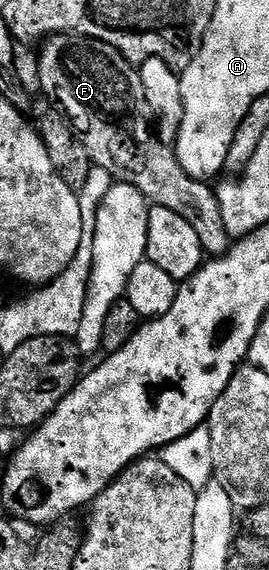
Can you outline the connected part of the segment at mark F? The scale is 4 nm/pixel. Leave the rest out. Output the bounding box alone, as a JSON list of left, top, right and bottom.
[39,35,230,257]

